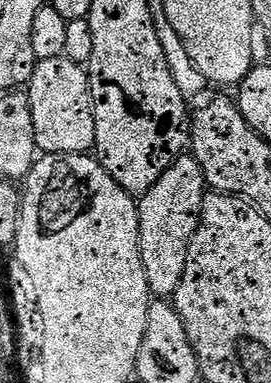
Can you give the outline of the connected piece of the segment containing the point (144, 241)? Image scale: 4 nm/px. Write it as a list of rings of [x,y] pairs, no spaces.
[[[184,154],[168,172],[160,171],[153,183],[137,200],[137,255],[141,258],[141,266],[147,279],[147,287],[156,297],[171,298],[179,285],[183,262],[187,255],[187,246],[197,224],[197,213],[205,195],[205,184],[201,179],[199,165],[195,157]]]

